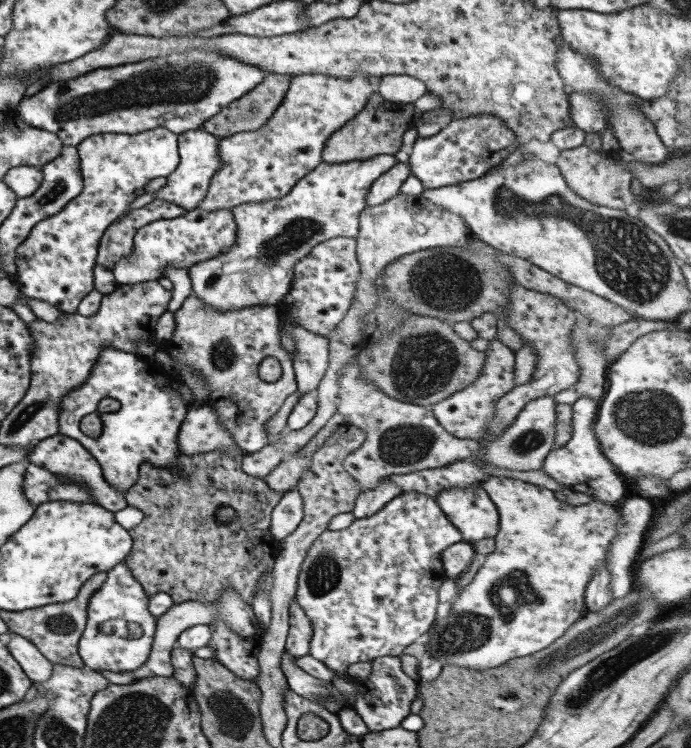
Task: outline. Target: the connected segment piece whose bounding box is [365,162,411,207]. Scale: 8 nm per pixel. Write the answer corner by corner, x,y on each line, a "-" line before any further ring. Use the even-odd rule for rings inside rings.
397,162
388,172
377,178
366,197
366,207
376,206
400,193
400,186
411,174
408,162

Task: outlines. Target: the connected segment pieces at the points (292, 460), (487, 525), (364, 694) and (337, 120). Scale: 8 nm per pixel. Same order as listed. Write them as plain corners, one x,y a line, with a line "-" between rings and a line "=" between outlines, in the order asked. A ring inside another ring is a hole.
290,456
281,461
265,481
274,492
285,492
296,488
300,477
311,465
310,456
=
482,486
448,488
435,499
464,541
473,544
498,534
499,512
=
381,656
372,663
370,676
358,680
353,709
365,722
369,732
382,732
400,726
400,723
411,713
411,704
419,696
420,683
410,678
401,667
398,656
=
360,70
351,78
336,78
330,74
292,76
280,106
258,130
219,139
220,170
211,178
206,196
196,207
202,210
233,209
246,202
274,200
286,196
301,178
323,161
322,151
330,135
354,118
370,100
373,90
370,89
368,79
367,74

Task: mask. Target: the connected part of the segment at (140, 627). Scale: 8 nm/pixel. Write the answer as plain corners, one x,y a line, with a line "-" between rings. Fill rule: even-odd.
125,561
106,572
104,584
90,597
87,623
79,640
78,652
86,667
102,672
134,672
151,653
157,618
149,611
149,597
128,570

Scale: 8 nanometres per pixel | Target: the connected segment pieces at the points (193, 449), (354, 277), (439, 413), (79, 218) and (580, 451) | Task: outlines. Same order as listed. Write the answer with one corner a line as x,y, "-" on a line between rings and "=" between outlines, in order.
206,403
196,404
182,421
178,437
179,449
186,455
212,452
213,450
237,450
233,436
224,430
222,419
=
330,238
314,246
308,256
304,256
294,266
294,280
289,294
277,305
278,313
304,330
329,338
353,305
354,291
360,277
360,266
356,256
355,238
=
495,338
489,341
486,350
487,357
480,376
472,385
460,390
430,406
437,421
456,438
470,438
479,441
485,436
489,422
495,418
496,403
516,387
515,380
515,351
508,348
502,341
=
162,126
155,128
154,130
147,130
138,134
116,134
116,133
104,133
98,134
92,137
85,138
77,146
77,151
80,157
81,175
83,176
83,189
76,198
73,198
58,214
41,220
28,235
28,238
24,239
22,244
16,247
16,278
20,283
19,291
26,297
44,301
52,304
61,311
62,314
77,313
78,305
82,302
90,292
94,291
94,278
93,269
96,266
96,258
99,247
99,242
104,236
105,230
116,221
117,218
121,218
123,214
129,210
129,206
137,199
137,190
142,190
150,180
158,178
158,176
168,176
172,174
176,167
179,165
179,148
178,148
178,135
173,131
168,130
=
581,397
572,407
572,436
562,448
548,453
542,469
558,484
565,486
564,488
570,488
574,492
584,492
591,496
592,501
617,506
629,491
626,488
627,482
616,474
614,465
608,460
596,438
595,422
599,402

